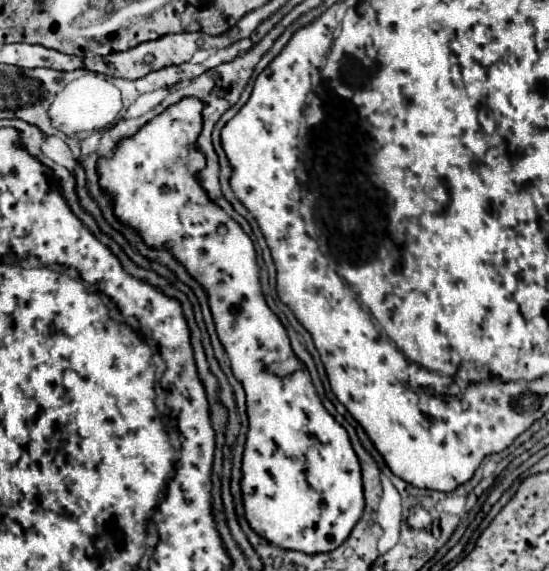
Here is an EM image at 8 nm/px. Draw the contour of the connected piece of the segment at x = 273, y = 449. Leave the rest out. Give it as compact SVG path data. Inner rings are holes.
M183 98L151 122L147 122L137 134L119 142L111 158L101 158L97 162L97 170L101 176L99 182L115 198L117 218L137 228L141 238L149 246L169 248L209 294L209 306L215 318L219 340L229 354L235 378L243 384L247 392L249 432L243 452L241 490L249 526L253 526L253 530L257 530L257 534L261 534L267 542L285 550L299 550L307 554L331 552L347 540L353 526L363 514L365 498L361 464L351 446L347 430L337 424L335 418L321 404L309 372L275 372L275 368L283 360L293 356L293 350L287 330L263 298L253 242L241 230L241 226L229 218L225 210L213 206L213 202L205 198L205 192L201 190L201 184L195 176L197 170L205 166L205 156L193 146L201 132L201 110L201 100Z

